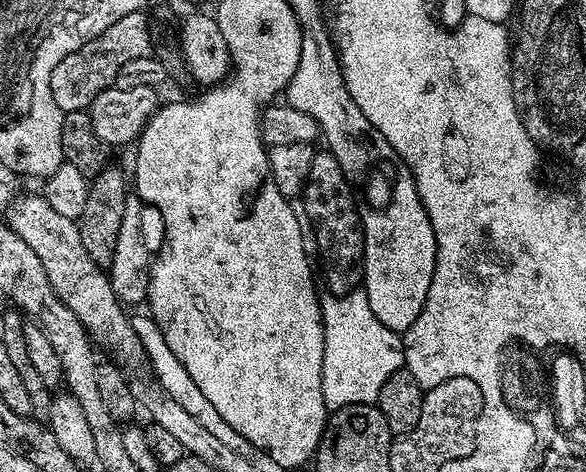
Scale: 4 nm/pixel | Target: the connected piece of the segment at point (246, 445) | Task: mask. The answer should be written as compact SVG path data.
M149 313L133 315L134 331L136 336L140 336L142 346L146 350L148 366L154 369L157 385L166 391L166 394L172 400L176 400L176 404L180 404L180 408L184 408L184 412L189 412L195 420L200 420L200 424L204 424L204 428L208 428L208 432L212 432L212 436L216 436L223 444L228 444L228 448L232 448L232 452L240 452L249 455L252 447L248 440L244 440L244 436L240 436L240 432L236 432L236 428L232 428L232 424L228 424L228 420L224 420L224 416L220 416L220 412L216 412L216 408L212 408L212 403L204 396L204 392L200 392L200 388L196 388L196 384L192 381L192 376L188 376L188 372L184 372L184 364L180 364L180 360L176 360L176 355L172 352L172 348L168 348L168 340L164 340L164 336L160 332L160 328L154 323Z

